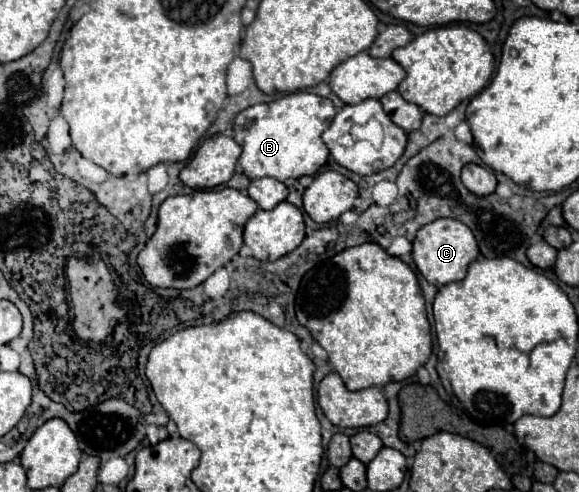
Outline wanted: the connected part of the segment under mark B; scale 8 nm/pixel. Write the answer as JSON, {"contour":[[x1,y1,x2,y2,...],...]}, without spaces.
{"contour":[[294,92,274,102,242,110,234,120,234,140,242,146,242,156,238,160,242,172,252,180,272,176,280,182,288,178,314,176,328,158,328,148,320,138,324,132,324,118,328,128,334,114,334,104,314,92]]}

